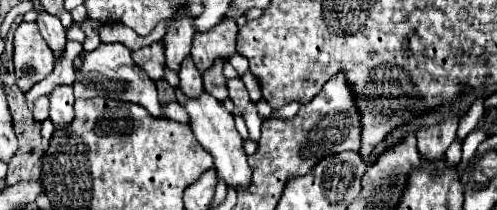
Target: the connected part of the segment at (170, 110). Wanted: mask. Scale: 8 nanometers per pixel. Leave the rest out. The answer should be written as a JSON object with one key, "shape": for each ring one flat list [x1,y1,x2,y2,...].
{"shape":[[170,102,164,106,164,116,166,118,172,118,172,120,178,120,182,124,190,124,190,116,188,112,178,104,178,102]]}

